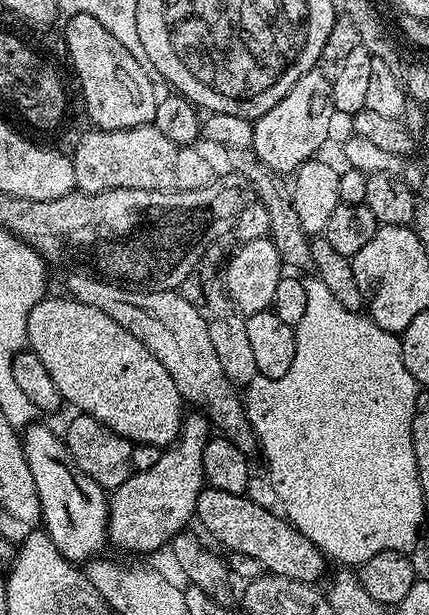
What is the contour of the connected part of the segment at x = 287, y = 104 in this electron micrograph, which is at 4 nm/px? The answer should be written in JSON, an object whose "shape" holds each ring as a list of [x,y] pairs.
{"shape":[[[313,70],[302,74],[294,86],[290,86],[290,92],[274,110],[262,114],[254,121],[254,142],[252,151],[259,160],[270,170],[281,174],[295,173],[308,160],[317,155],[316,152],[328,140],[332,132],[332,82],[331,79],[320,70]]]}

